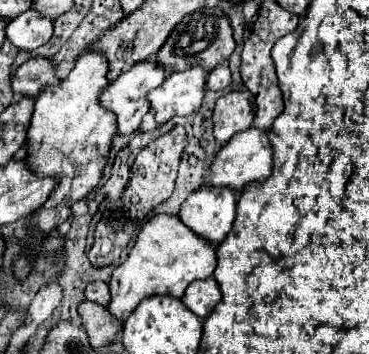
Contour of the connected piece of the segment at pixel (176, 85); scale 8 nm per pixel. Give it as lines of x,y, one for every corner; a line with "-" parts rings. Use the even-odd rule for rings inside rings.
193,66
193,70
183,70
169,74
165,82
149,92
149,102
155,108
157,124
171,120
173,116
187,116
201,108
207,84
205,70

